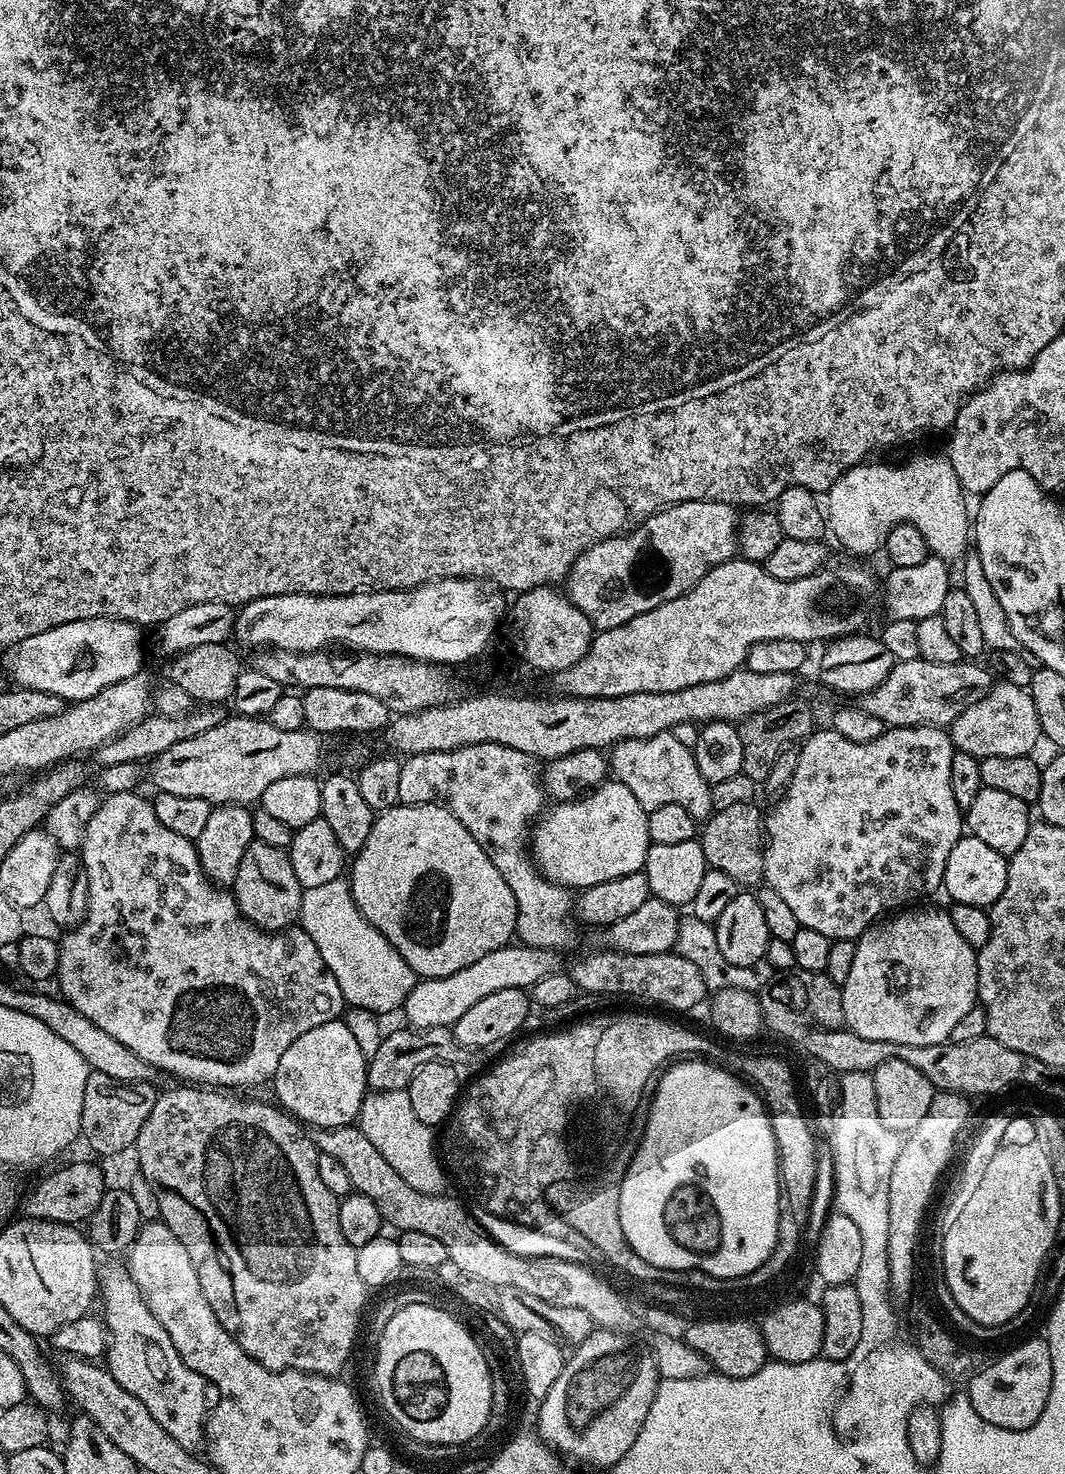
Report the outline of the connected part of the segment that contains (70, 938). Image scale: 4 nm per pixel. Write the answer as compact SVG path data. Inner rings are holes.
M133 790L105 795L85 828L78 855L84 861L86 870L88 909L86 918L77 928L65 931L61 935L64 937L59 937L58 970L54 977L54 984L60 987L59 995L67 1004L74 1006L78 1014L90 1018L94 1026L106 1030L110 1038L122 1042L126 1050L134 1050L134 1054L138 1054L142 1062L151 1065L154 1070L160 1071L161 1068L172 1076L181 1076L184 1079L181 1081L195 1082L200 1086L260 1084L263 1080L271 1081L278 1070L278 1062L282 1062L282 1054L286 1054L286 1049L297 1038L302 1038L306 1030L314 1030L314 1026L339 1020L345 1015L343 1012L346 1011L346 1005L342 990L338 990L338 982L334 982L334 974L330 974L330 970L322 962L322 954L318 954L318 946L314 946L310 934L306 934L299 926L286 928L282 932L265 932L263 928L248 921L240 913L240 907L231 891L212 883L204 873L195 843L162 826L162 822L158 822L158 814L154 814L151 799L147 795L139 796L140 794Z

